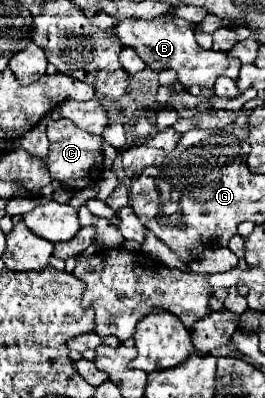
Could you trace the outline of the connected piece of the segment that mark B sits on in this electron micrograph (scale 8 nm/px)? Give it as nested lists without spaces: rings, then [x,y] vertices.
[[[164,17],[164,19],[154,19],[152,23],[148,21],[138,21],[138,19],[124,19],[118,23],[116,27],[116,35],[120,35],[120,41],[128,47],[134,47],[138,51],[138,55],[144,59],[144,63],[154,69],[154,71],[162,71],[162,69],[172,69],[178,73],[178,79],[182,85],[202,85],[202,87],[212,87],[216,83],[216,79],[220,75],[230,77],[230,79],[238,79],[240,73],[240,59],[224,55],[224,53],[216,53],[216,51],[204,51],[200,49],[200,45],[196,43],[194,37],[194,29],[188,21],[180,19],[180,17]]]

